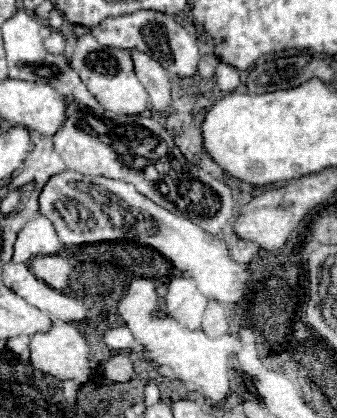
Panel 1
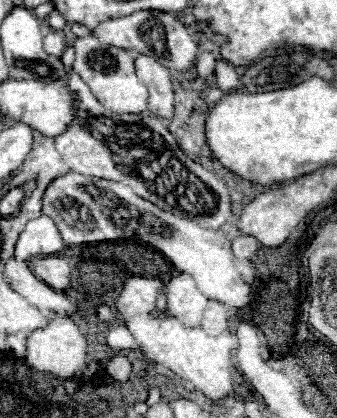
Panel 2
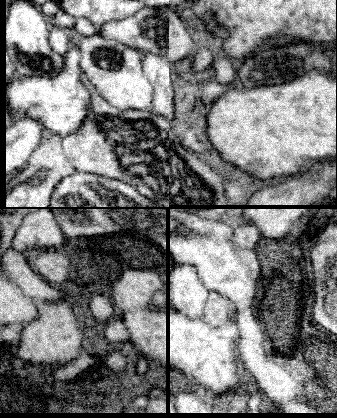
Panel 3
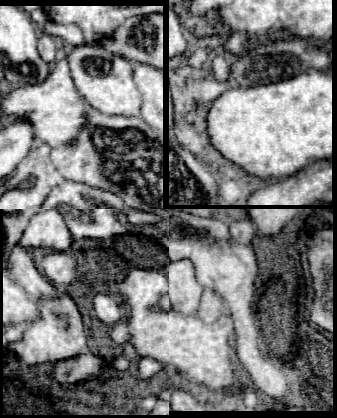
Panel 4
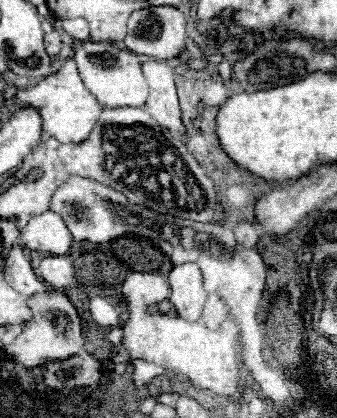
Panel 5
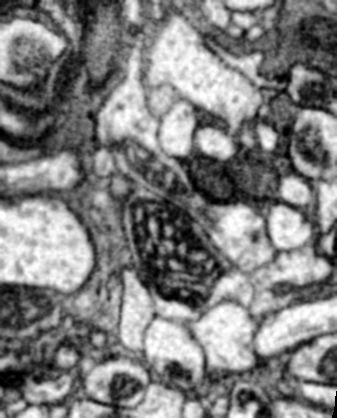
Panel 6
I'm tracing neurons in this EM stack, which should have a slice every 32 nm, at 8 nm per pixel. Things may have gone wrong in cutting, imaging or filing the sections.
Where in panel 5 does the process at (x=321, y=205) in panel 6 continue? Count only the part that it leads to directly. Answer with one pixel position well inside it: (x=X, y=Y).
(x=19, y=273)

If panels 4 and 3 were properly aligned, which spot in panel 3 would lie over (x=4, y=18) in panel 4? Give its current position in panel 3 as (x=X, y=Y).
(x=15, y=9)

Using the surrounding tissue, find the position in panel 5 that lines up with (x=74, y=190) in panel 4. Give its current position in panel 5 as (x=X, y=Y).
(x=80, y=184)

